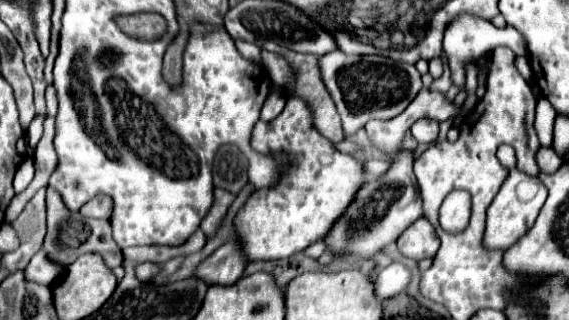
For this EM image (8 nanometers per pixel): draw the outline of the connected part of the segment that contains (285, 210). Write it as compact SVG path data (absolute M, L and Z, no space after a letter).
M289 98L285 110L275 120L259 120L251 134L251 148L263 154L285 152L289 164L283 168L277 184L253 190L233 220L235 238L245 242L249 262L279 260L303 252L329 232L363 184L361 162L337 152L327 138L313 130L311 112L301 98Z

